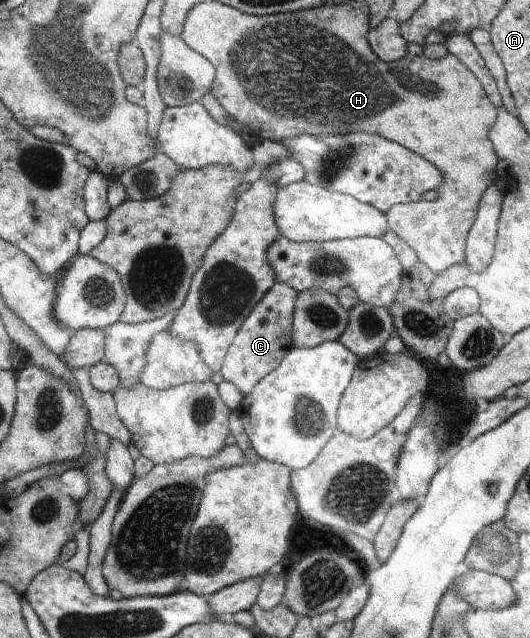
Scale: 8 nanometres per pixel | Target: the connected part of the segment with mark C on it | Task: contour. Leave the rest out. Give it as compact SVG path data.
M276 282L254 306L228 347L221 369L222 377L234 383L243 397L248 395L263 377L274 371L278 364L282 363L282 358L293 348L293 311L298 294L299 291L290 284Z

